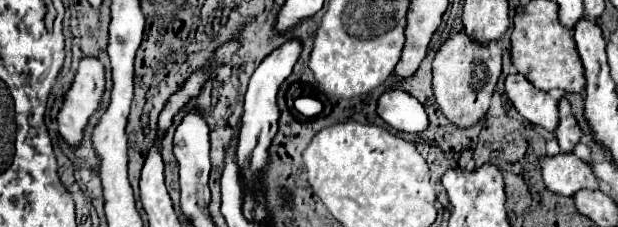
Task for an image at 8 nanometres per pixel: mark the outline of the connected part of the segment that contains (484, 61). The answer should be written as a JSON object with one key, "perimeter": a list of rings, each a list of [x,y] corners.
{"perimeter":[[[465,32],[447,38],[433,58],[433,96],[445,114],[459,128],[477,124],[489,110],[495,84],[501,74],[501,46],[499,42],[473,42]]]}

